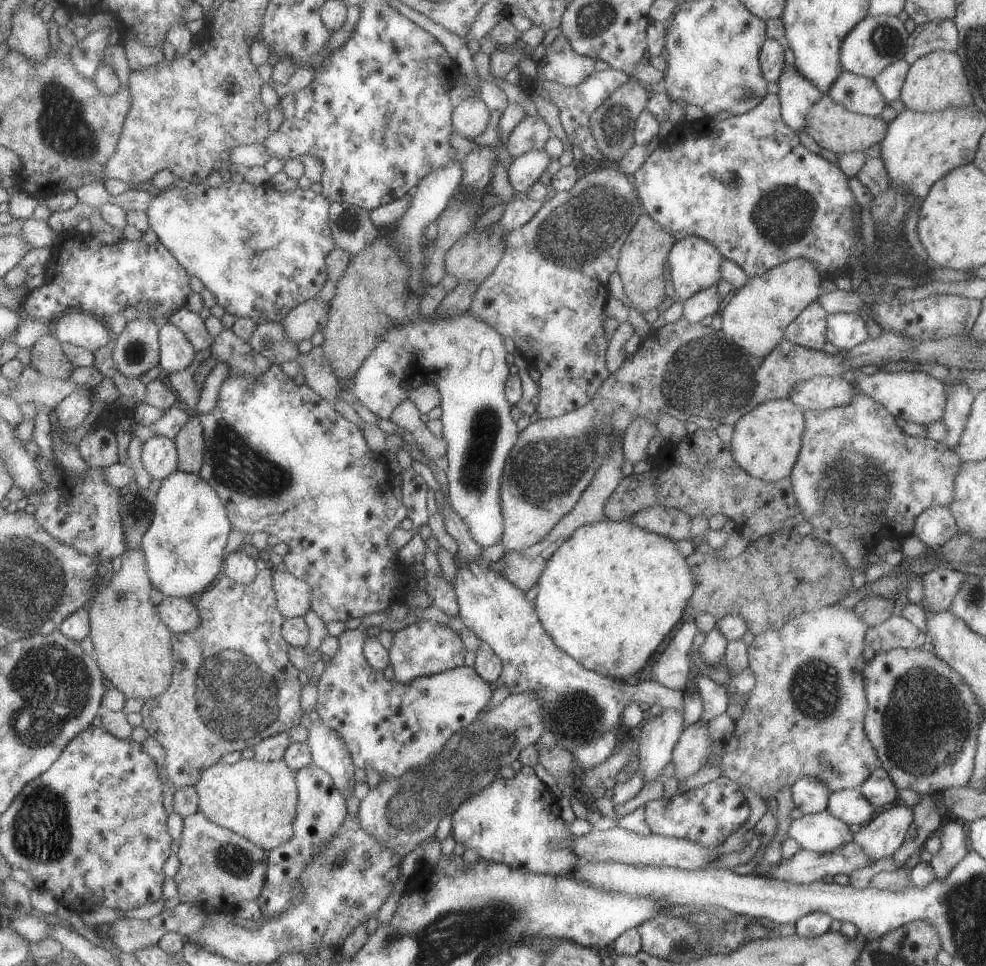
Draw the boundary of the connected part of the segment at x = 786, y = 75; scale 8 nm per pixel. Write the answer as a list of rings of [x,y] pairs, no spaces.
[[[795,65],[785,67],[777,83],[782,118],[799,134],[805,130],[806,115],[811,106],[826,94],[810,82]]]

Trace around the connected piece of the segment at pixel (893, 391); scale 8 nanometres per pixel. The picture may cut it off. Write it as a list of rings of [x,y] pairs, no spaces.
[[[912,370],[898,371],[897,373],[878,371],[872,375],[863,373],[854,382],[872,400],[885,406],[896,419],[904,418],[909,423],[929,425],[940,421],[945,413],[944,409],[947,403],[946,385],[927,372]]]

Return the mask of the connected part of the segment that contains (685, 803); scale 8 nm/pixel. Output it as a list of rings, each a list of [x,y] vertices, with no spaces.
[[[724,776],[672,797],[647,802],[645,821],[655,835],[688,839],[709,849],[720,847],[750,818],[750,805],[737,782]]]

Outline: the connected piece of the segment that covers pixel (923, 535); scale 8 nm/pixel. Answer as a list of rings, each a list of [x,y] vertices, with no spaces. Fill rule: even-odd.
[[[939,506],[927,508],[915,518],[912,534],[927,547],[939,547],[958,531],[957,522],[949,507]]]

